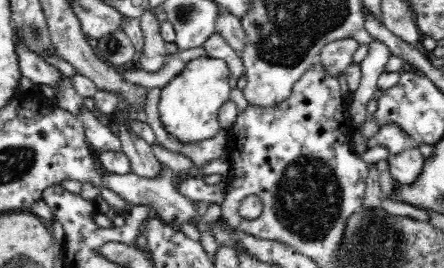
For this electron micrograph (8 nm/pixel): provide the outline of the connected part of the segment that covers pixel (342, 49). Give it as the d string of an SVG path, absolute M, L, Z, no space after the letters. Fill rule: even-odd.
M354 38L330 42L324 46L318 62L324 65L328 74L338 77L340 74L346 73L347 67L353 64L353 55L359 46Z

